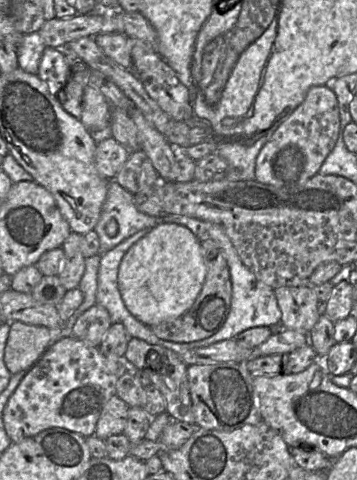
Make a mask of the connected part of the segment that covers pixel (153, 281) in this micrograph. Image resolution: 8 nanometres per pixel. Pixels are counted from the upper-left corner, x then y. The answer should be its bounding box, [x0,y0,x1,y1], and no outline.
[118,223,205,327]

